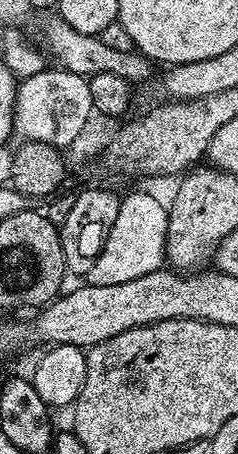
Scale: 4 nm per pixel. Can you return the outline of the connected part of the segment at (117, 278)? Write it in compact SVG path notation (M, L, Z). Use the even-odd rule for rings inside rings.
M132 193L123 198L118 219L110 227L104 247L96 256L96 262L86 276L89 285L130 283L138 275L150 275L150 271L165 264L164 244L168 238L168 209L152 193Z

